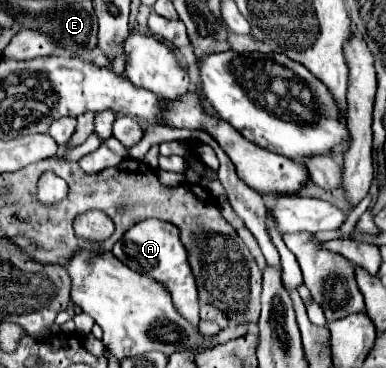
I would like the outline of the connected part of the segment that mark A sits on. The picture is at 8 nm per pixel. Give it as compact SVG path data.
M144 220L140 224L134 224L112 248L114 256L130 266L132 270L146 274L150 278L154 278L158 284L162 284L164 288L168 288L168 294L176 306L176 310L188 320L192 322L192 326L198 326L200 318L198 318L198 292L196 292L196 282L192 276L192 270L188 266L188 254L180 242L180 234L178 228L170 222L162 222L162 220Z

